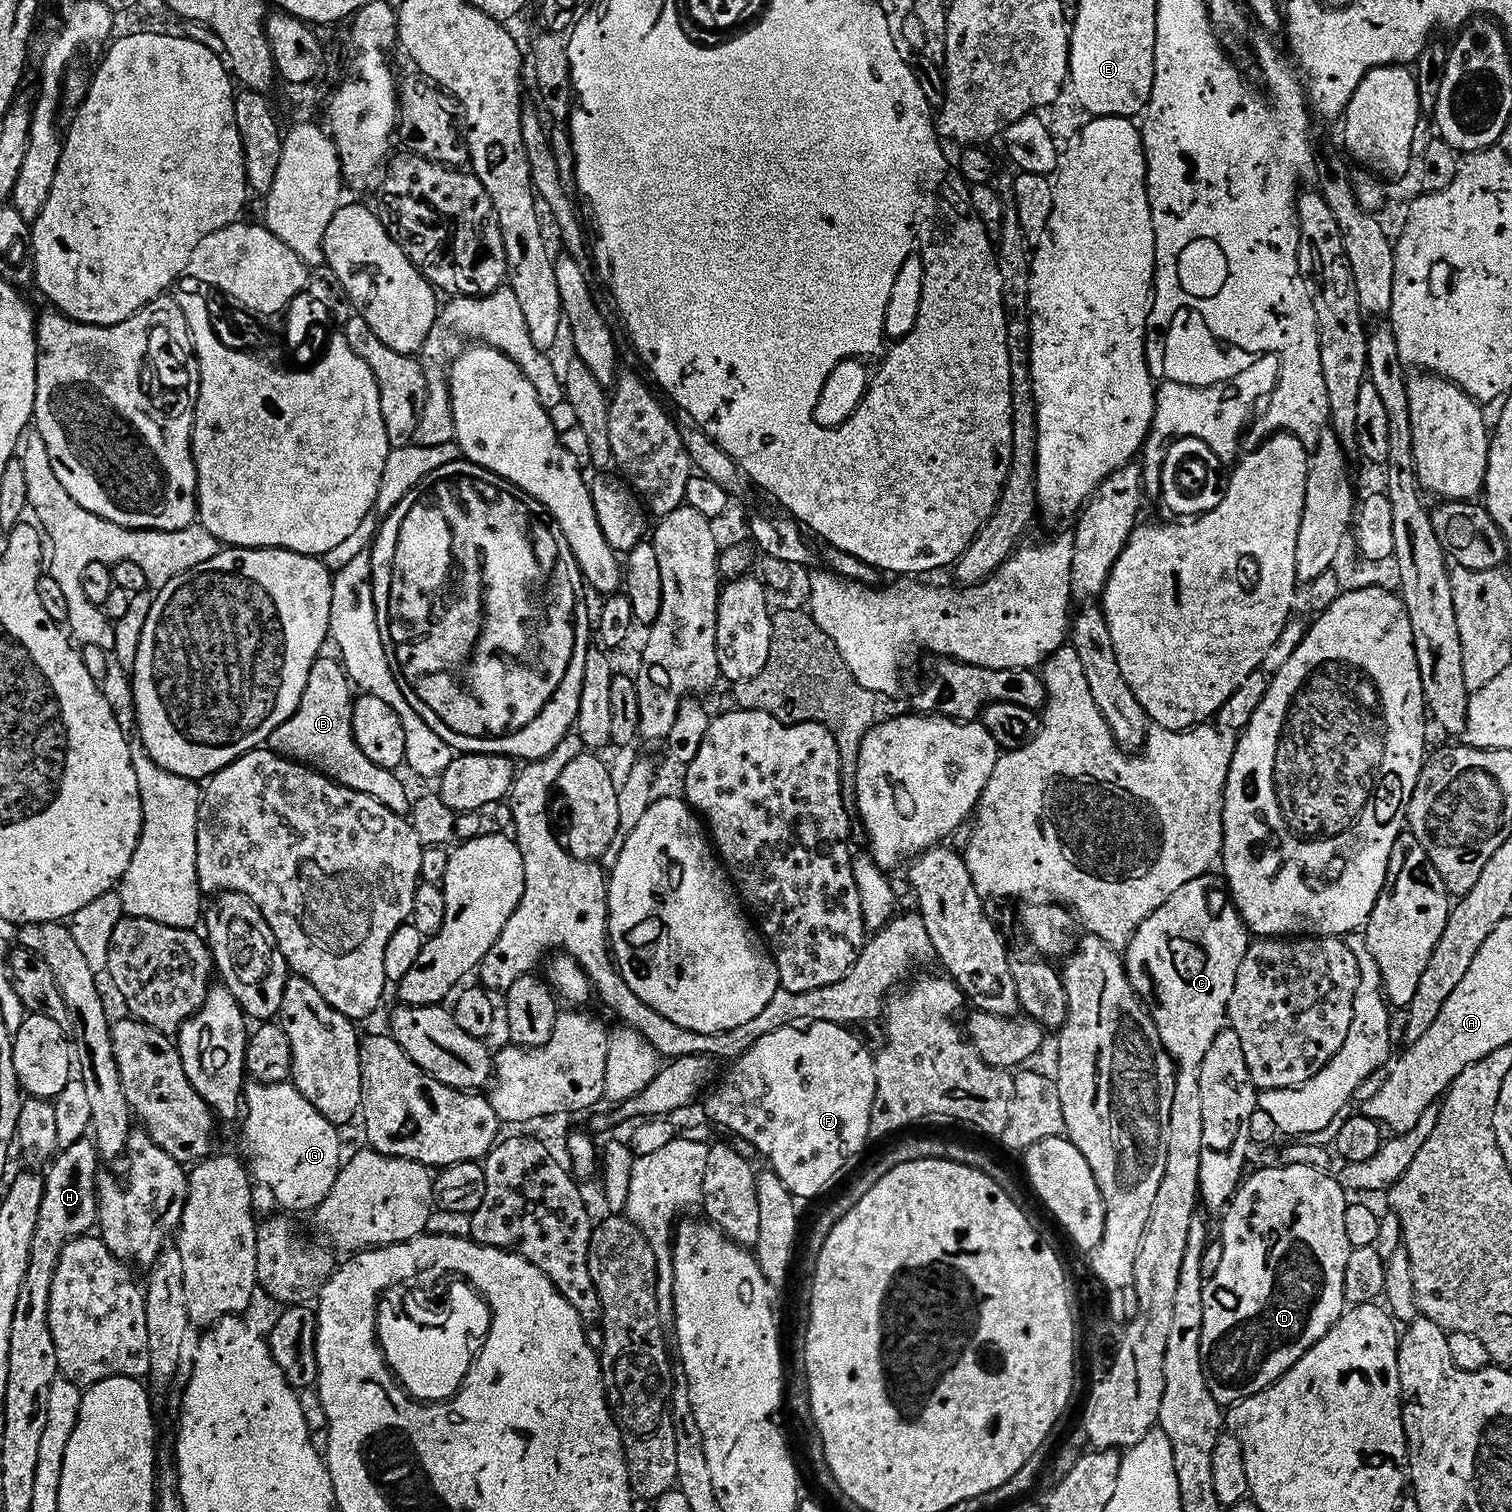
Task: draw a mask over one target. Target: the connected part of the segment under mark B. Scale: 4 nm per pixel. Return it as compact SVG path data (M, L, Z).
M339 659L317 660L310 670L310 678L306 682L306 690L302 694L298 710L290 719L282 722L282 726L278 726L274 734L270 734L267 747L286 760L302 764L313 772L321 772L335 784L382 802L382 806L386 806L394 814L407 817L410 812L410 797L408 798L403 782L396 777L397 773L393 769L370 762L370 758L362 754L354 738L352 692L354 693L353 685Z

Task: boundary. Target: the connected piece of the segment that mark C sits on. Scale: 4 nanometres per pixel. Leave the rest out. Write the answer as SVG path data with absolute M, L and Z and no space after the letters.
M1207 875L1199 876L1194 882L1186 882L1186 886L1172 895L1149 920L1142 922L1126 949L1128 981L1136 989L1137 996L1152 996L1156 1005L1150 1008L1150 1015L1156 1025L1159 1043L1163 1051L1168 1051L1184 1070L1199 1069L1210 1046L1226 1028L1228 999L1234 994L1234 982L1250 943L1249 929L1241 920L1229 893L1221 885L1220 889L1212 884L1212 879L1211 875Z

